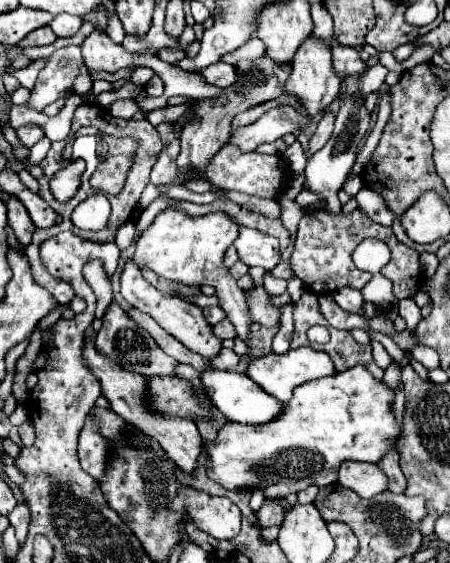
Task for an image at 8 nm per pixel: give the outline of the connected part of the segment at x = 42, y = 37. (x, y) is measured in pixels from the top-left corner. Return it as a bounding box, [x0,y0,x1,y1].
[19,27,57,47]

